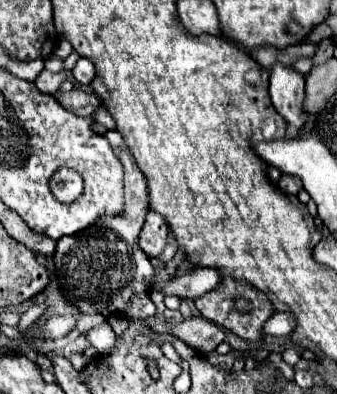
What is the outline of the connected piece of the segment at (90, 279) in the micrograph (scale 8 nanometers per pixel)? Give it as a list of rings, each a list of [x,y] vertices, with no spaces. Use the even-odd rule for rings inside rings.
[[[108,131],[104,137],[114,147],[114,153],[124,167],[126,211],[114,219],[102,219],[98,227],[90,227],[90,231],[82,231],[82,235],[70,235],[58,241],[54,265],[60,279],[60,289],[82,313],[100,313],[104,317],[118,313],[128,319],[150,319],[156,313],[156,307],[148,297],[154,267],[138,245],[138,235],[148,211],[146,177],[134,163],[134,157],[118,131]]]

